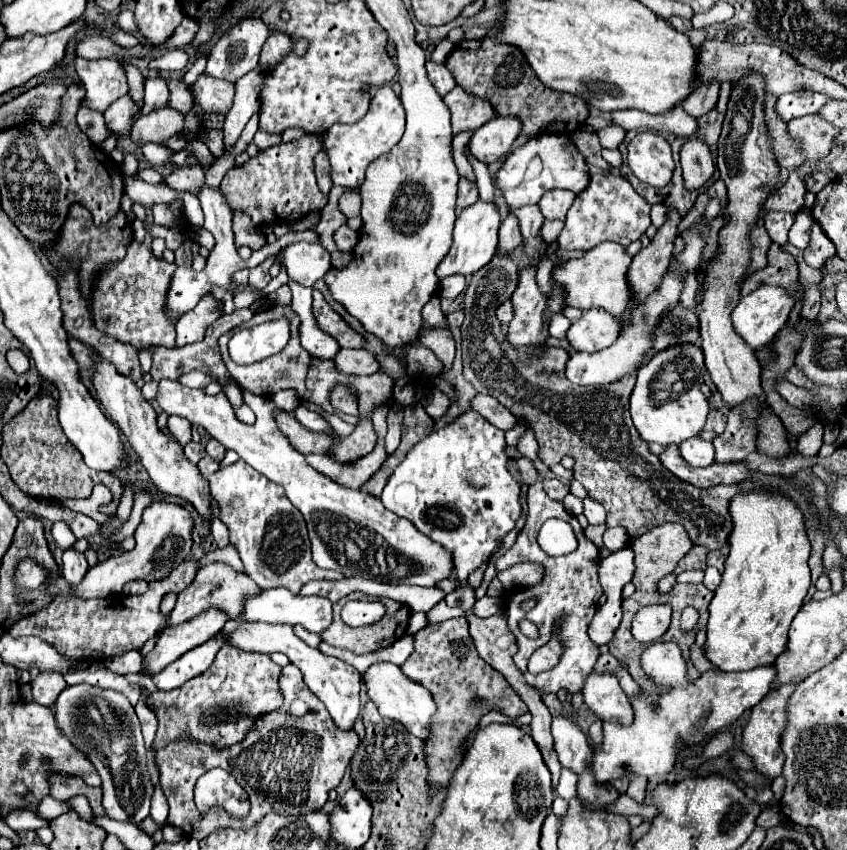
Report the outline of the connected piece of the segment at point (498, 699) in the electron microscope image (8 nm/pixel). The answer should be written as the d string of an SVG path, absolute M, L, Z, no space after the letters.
M466 617L432 623L418 631L414 635L414 653L402 665L402 671L420 685L424 685L432 693L436 703L436 713L430 719L430 733L424 739L424 753L432 789L448 785L452 773L462 761L462 743L476 729L484 713L500 711L508 717L520 717L528 711L528 707L510 689L504 677L478 655L474 641L468 633Z

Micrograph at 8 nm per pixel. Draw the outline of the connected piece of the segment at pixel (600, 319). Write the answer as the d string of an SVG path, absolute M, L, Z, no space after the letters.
M604 309L584 311L566 333L566 341L574 351L600 351L618 339L618 321Z

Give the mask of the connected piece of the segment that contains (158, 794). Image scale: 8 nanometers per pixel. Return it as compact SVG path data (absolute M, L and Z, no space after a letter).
M156 785L156 791L154 791L154 797L152 797L150 817L152 817L158 825L164 825L164 823L166 823L166 817L168 817L168 803L166 803L166 797L164 797L160 785Z

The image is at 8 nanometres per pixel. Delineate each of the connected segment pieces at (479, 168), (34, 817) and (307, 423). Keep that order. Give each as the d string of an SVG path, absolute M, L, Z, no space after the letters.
M468 146L465 149L466 157L470 161L476 177L479 197L485 202L495 202L493 180L488 172L487 165L479 162L470 153Z
M12 811L8 813L6 821L10 823L10 829L14 831L28 831L28 829L40 829L50 825L50 819L44 819L32 811Z
M298 405L298 407L296 407L296 419L298 419L304 427L310 427L312 431L318 431L318 433L330 429L330 425L328 425L318 413L306 409L304 405Z

